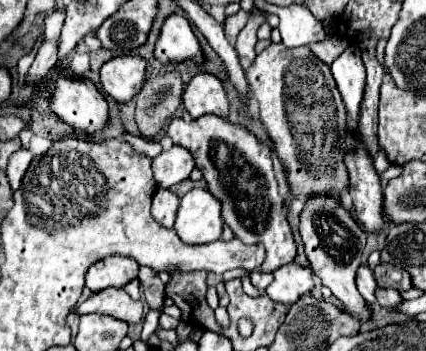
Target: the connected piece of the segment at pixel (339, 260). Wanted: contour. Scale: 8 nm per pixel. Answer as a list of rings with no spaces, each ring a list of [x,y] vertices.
[[[311,197],[303,211],[299,231],[305,243],[305,253],[309,257],[313,273],[323,281],[325,287],[343,303],[345,313],[355,315],[359,321],[371,321],[371,309],[365,299],[359,295],[355,287],[355,275],[361,267],[361,253],[365,247],[365,231],[357,225],[357,221],[331,197]]]

